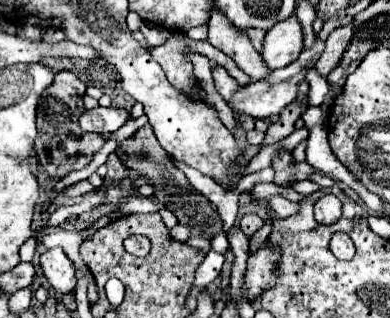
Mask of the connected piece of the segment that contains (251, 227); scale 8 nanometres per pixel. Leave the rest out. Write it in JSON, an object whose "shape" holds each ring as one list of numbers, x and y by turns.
{"shape":[[245,214,245,216,241,218,241,222,239,222,241,232,243,232,245,236,249,236,249,238,251,238,261,226,263,226,263,220,261,220,257,214]]}

